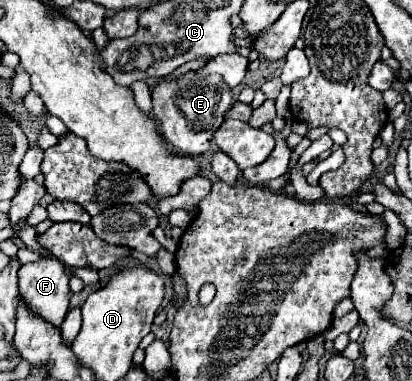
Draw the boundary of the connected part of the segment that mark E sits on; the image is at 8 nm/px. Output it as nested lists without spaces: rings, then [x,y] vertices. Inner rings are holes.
[[[186,73],[178,79],[160,83],[152,91],[152,113],[154,119],[160,121],[160,135],[174,153],[184,157],[198,157],[210,149],[214,131],[222,125],[224,115],[230,109],[230,103],[232,95],[218,75],[198,79],[192,73]]]

